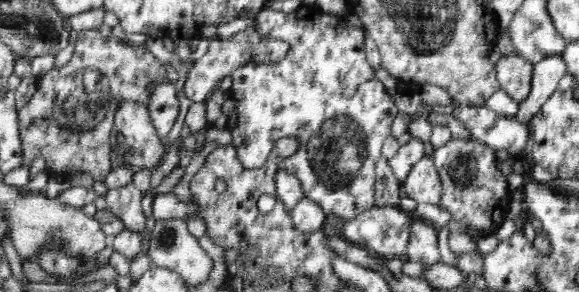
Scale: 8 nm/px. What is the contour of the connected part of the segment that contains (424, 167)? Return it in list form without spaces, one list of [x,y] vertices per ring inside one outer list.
[[[425,156],[415,166],[402,183],[403,194],[416,202],[439,205],[442,183],[431,156]]]

